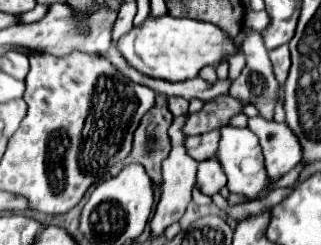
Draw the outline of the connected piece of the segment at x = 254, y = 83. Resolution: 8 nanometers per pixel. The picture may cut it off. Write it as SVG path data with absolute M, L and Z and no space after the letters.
M244 27L242 33L244 33L242 53L246 55L246 65L240 77L232 83L228 93L238 101L252 103L262 117L272 119L278 83L272 73L272 63L264 47L262 33L252 27Z

